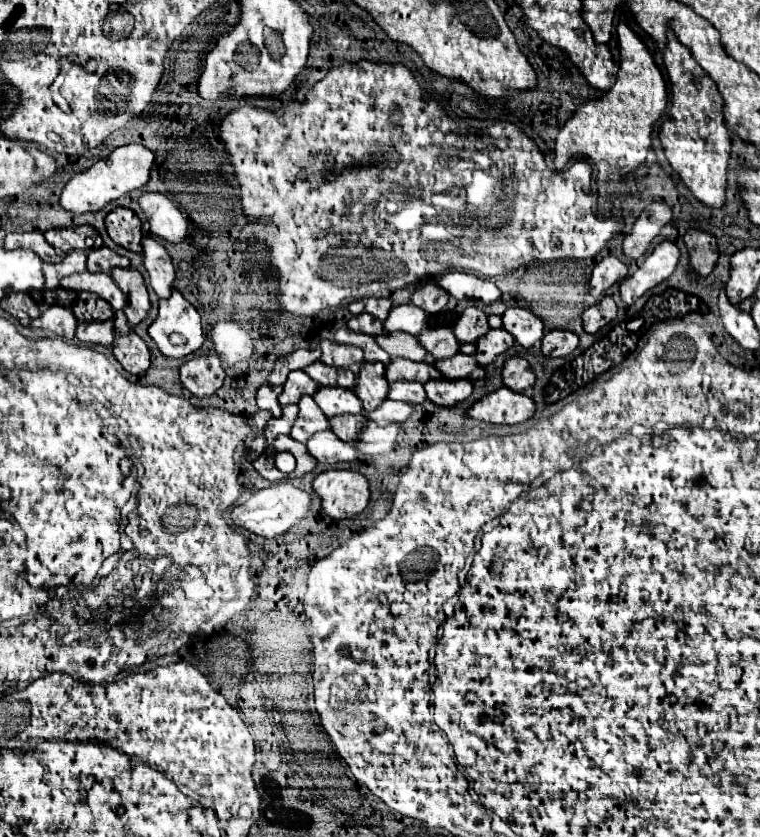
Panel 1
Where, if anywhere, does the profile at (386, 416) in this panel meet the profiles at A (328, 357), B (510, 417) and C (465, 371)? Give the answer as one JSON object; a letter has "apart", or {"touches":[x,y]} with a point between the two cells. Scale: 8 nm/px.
{"A":"apart","B":"apart","C":"apart"}

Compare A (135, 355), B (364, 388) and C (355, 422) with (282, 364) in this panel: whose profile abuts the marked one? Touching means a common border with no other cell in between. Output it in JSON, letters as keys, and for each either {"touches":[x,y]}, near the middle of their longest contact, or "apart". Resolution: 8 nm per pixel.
{"A":"apart","B":"apart","C":"apart"}

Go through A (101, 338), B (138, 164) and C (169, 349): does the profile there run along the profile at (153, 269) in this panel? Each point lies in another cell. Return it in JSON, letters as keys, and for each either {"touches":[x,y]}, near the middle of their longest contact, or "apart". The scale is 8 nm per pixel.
{"A":"apart","B":"apart","C":{"touches":[168,297]}}

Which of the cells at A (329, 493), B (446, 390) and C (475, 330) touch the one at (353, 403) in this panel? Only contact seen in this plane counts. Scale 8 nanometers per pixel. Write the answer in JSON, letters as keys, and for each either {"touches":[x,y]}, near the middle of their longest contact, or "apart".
{"A":"apart","B":"apart","C":"apart"}

